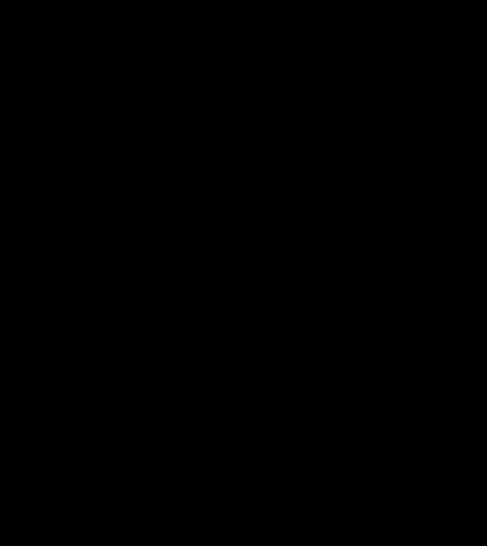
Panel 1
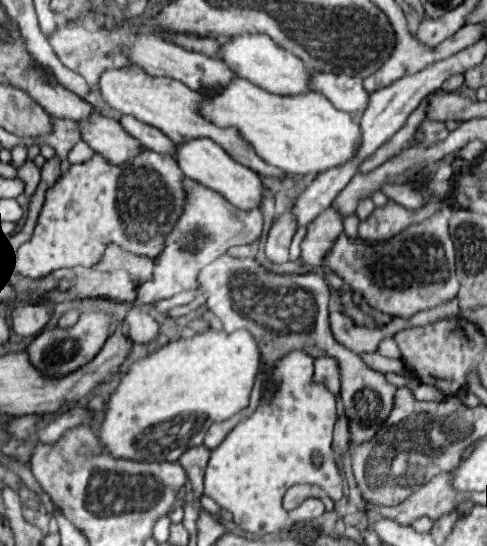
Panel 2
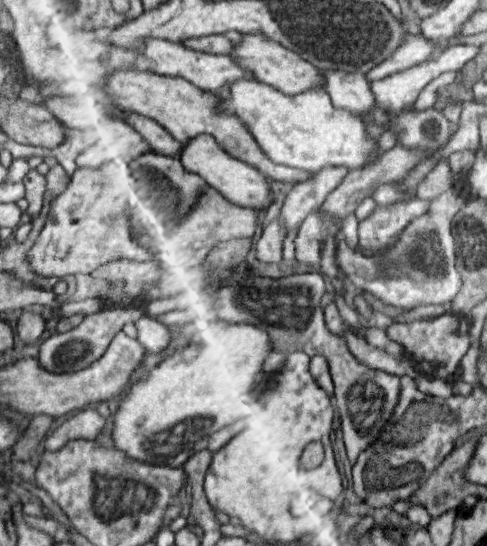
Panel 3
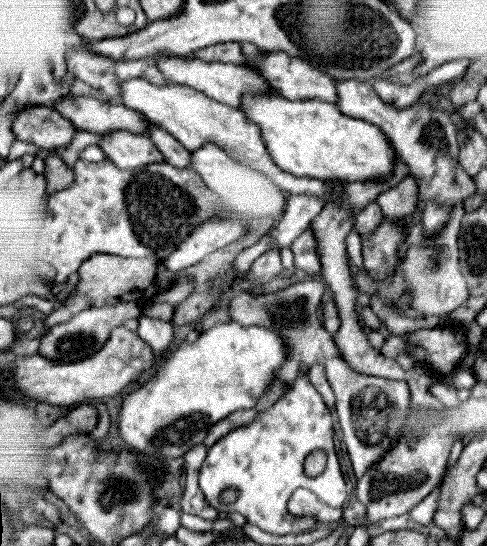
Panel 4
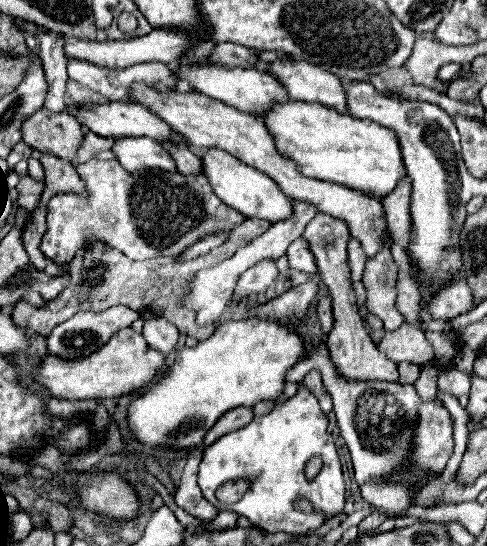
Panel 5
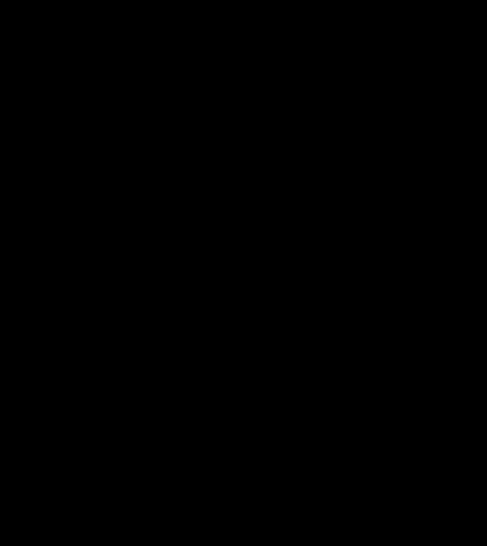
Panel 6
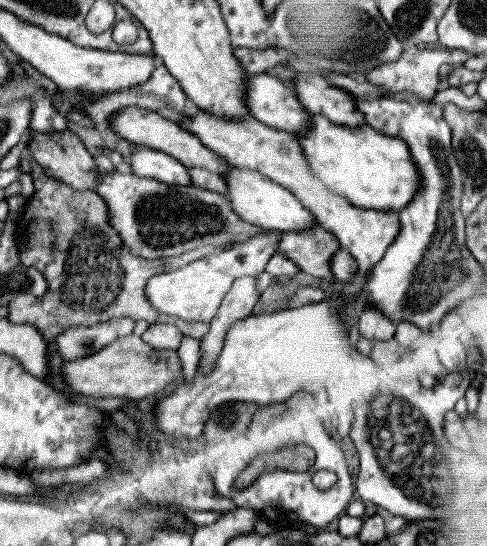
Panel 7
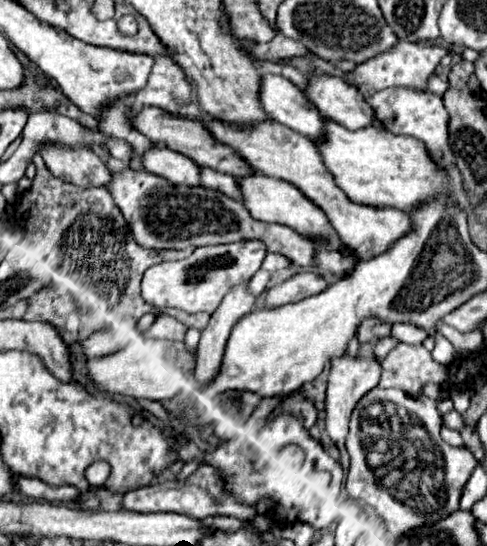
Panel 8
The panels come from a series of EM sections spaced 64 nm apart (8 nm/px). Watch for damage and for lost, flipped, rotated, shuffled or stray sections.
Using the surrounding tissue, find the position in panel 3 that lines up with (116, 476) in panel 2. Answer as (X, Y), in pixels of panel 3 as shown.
(119, 482)

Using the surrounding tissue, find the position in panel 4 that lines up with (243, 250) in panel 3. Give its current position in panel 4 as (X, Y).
(246, 256)

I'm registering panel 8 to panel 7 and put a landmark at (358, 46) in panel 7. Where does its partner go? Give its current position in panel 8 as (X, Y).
(359, 40)

